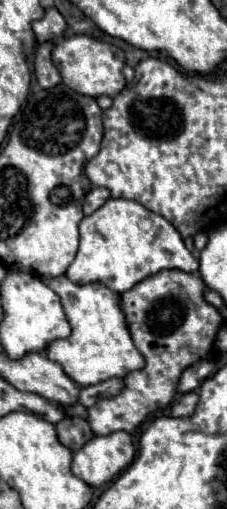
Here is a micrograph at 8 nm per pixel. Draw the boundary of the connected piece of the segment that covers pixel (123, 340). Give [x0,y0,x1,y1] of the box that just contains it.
[44,276,144,386]

